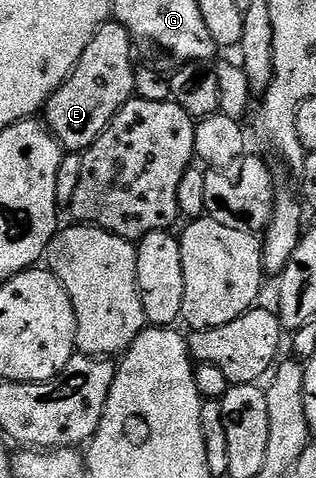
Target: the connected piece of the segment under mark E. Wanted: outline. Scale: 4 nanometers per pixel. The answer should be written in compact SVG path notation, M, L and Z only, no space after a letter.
M109 21L86 45L78 64L61 87L42 108L42 119L61 148L68 153L83 153L110 125L110 121L136 90L137 68L132 67L133 36L119 21Z

